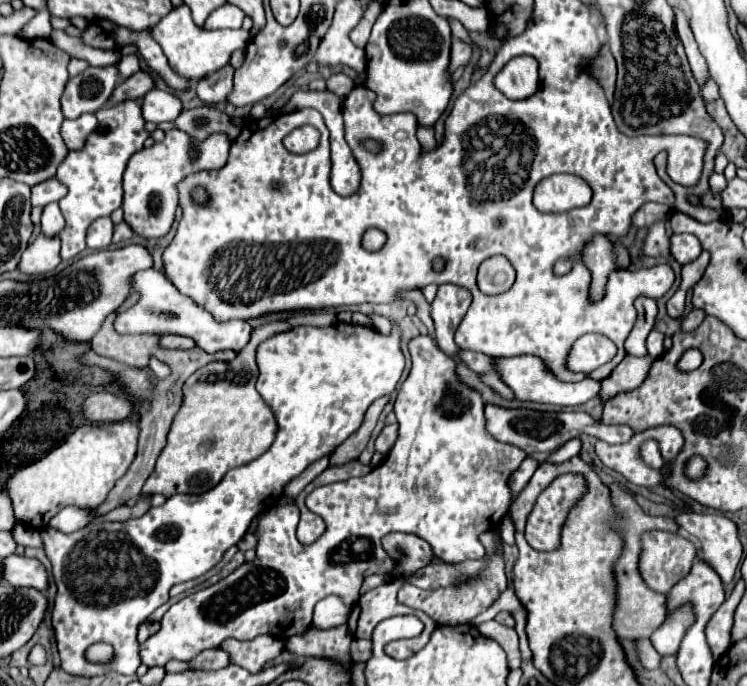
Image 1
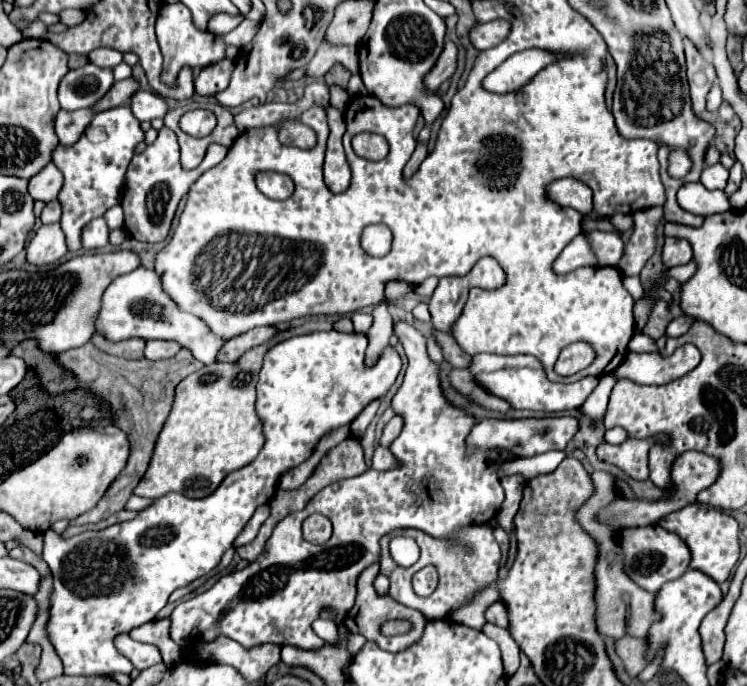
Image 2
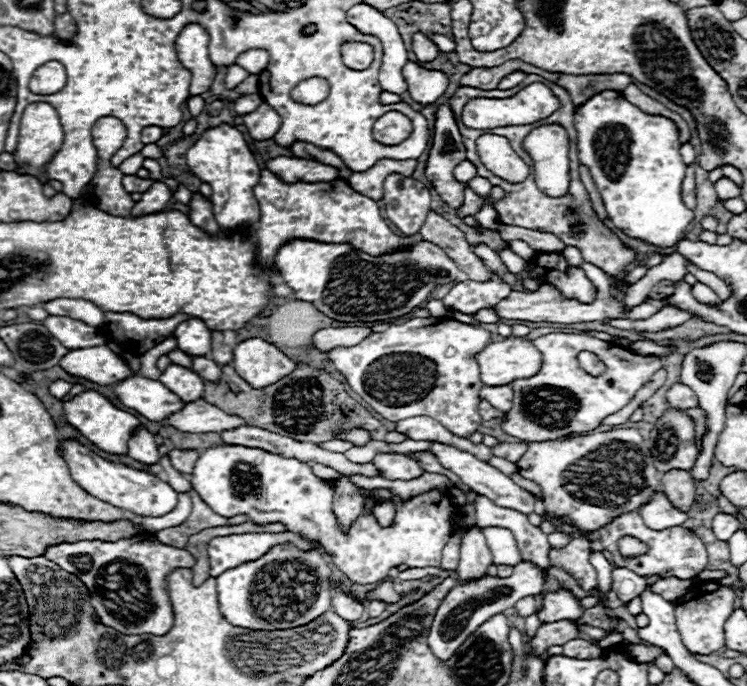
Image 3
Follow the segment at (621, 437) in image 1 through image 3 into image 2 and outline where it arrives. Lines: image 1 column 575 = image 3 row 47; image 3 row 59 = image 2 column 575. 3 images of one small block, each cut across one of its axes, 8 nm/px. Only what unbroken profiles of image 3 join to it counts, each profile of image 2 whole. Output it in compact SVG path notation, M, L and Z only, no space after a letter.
M560 416L560 418L518 418L518 420L504 420L504 418L486 418L478 426L472 428L468 436L468 446L480 446L480 448L506 448L512 450L516 456L536 456L550 450L564 450L566 444L574 438L574 434L580 430L580 424L572 416Z

